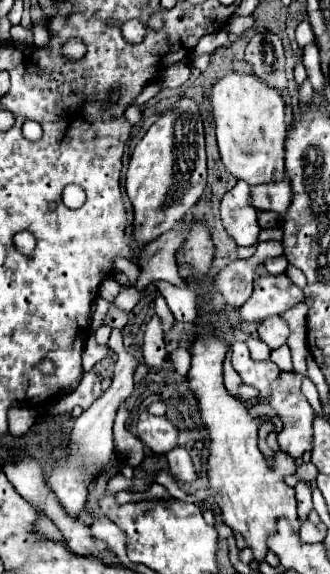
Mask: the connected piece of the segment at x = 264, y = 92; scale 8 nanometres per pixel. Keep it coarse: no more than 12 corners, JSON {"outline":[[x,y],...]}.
{"outline":[[254,74],[210,92],[220,156],[248,184],[286,178],[286,106]]}

